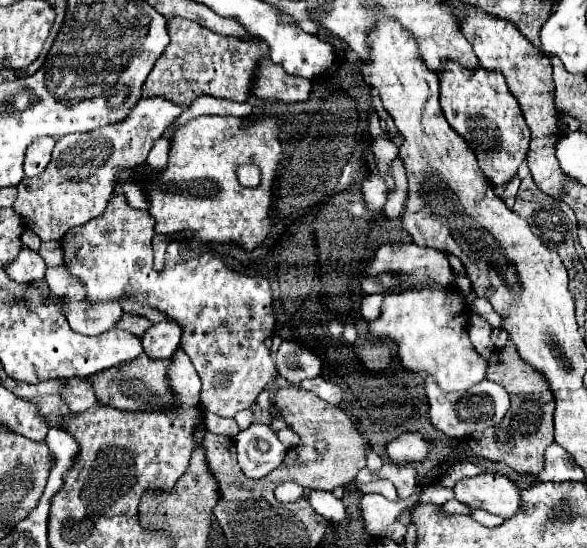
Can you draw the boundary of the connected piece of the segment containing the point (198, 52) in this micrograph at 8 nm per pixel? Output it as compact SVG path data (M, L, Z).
M179 17L169 19L169 35L171 43L163 57L159 57L155 63L153 73L149 73L143 85L143 97L163 97L179 107L189 107L199 95L211 95L229 101L249 99L257 59L267 51L267 45L261 39L217 35L189 19Z

